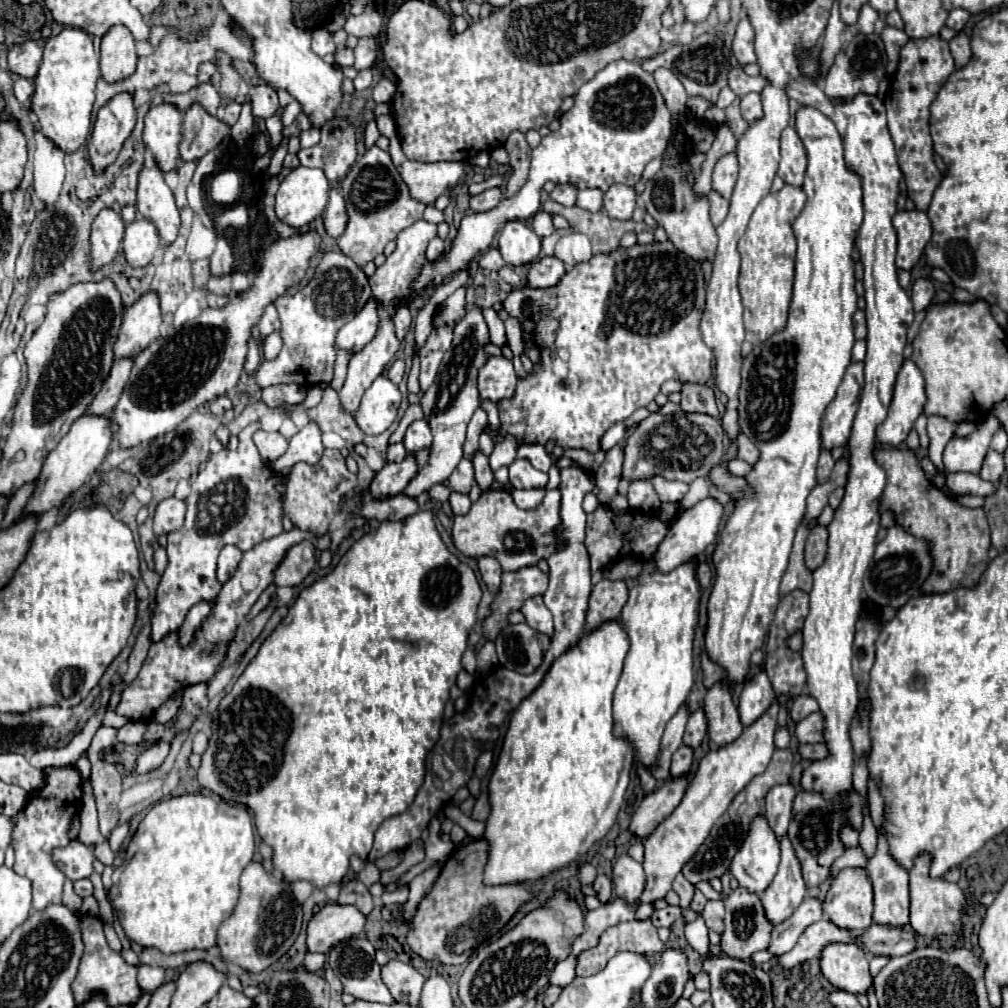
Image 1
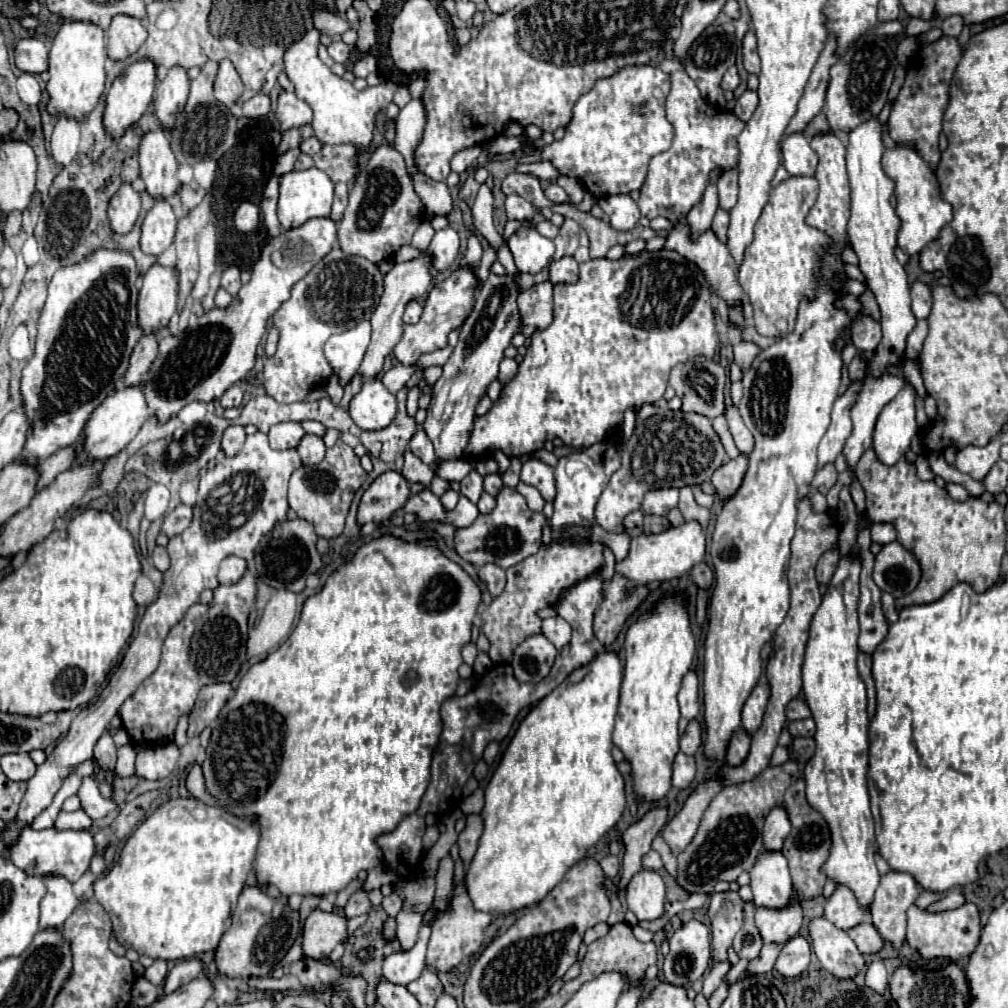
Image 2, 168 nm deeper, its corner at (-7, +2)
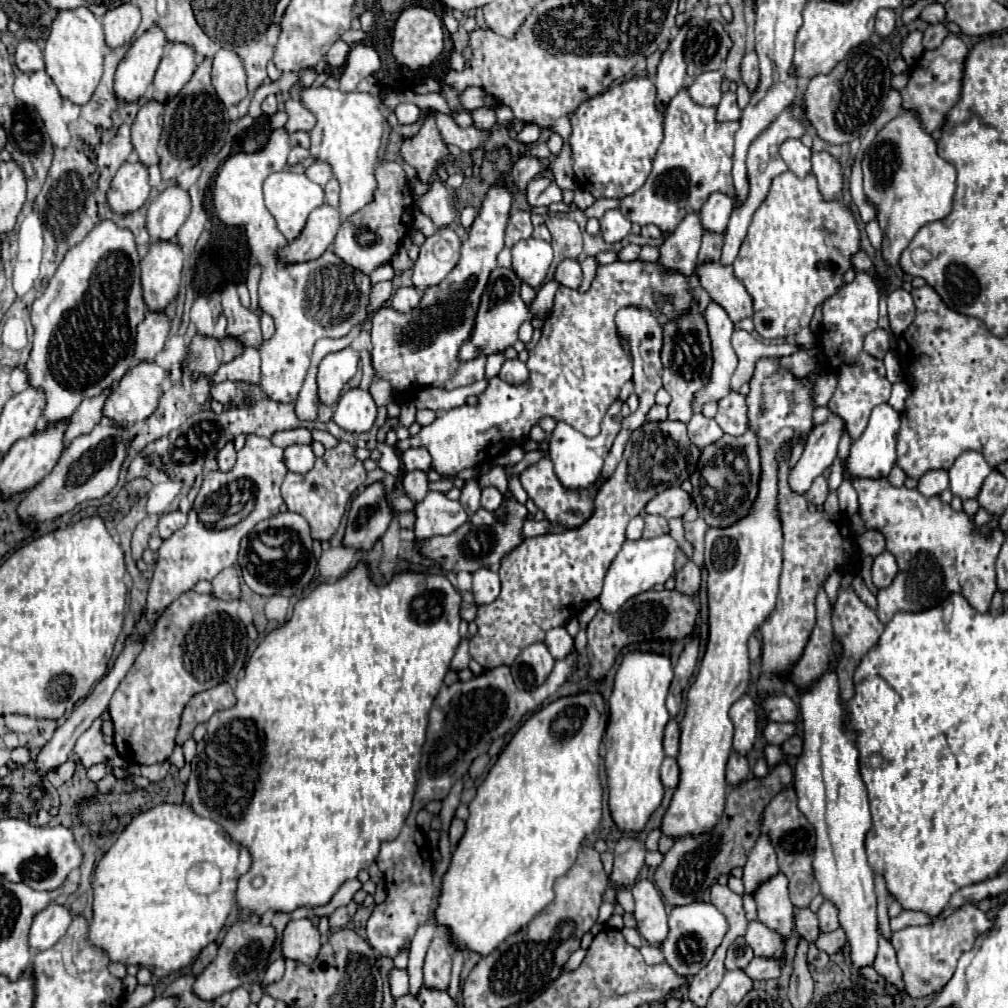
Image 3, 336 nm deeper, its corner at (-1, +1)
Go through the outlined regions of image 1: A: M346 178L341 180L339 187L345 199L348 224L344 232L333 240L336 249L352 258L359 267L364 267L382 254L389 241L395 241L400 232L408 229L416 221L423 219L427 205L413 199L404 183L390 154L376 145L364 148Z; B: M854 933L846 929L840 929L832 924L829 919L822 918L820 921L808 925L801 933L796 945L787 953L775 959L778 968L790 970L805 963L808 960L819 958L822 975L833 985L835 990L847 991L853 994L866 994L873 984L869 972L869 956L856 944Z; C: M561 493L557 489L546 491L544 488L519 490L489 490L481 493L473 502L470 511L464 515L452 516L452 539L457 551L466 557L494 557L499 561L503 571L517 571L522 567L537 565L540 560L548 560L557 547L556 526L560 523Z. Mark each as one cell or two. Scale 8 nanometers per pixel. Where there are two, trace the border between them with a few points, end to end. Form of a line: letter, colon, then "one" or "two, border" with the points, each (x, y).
A: one
B: two, border (853, 941), (828, 941), (819, 950), (819, 957)
C: two, border (510, 491), (515, 504), (525, 509), (536, 508), (547, 491)

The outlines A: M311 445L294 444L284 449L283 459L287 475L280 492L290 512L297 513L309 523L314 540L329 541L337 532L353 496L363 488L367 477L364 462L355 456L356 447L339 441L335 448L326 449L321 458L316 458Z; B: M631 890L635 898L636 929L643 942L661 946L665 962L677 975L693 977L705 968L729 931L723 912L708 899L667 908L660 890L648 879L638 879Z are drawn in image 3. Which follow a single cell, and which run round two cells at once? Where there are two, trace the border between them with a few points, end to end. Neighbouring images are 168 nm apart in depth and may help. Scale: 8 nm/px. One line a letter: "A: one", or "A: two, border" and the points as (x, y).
A: two, border (316, 458), (313, 467), (305, 473), (288, 472)
B: two, border (668, 908), (667, 923), (669, 931), (661, 945)

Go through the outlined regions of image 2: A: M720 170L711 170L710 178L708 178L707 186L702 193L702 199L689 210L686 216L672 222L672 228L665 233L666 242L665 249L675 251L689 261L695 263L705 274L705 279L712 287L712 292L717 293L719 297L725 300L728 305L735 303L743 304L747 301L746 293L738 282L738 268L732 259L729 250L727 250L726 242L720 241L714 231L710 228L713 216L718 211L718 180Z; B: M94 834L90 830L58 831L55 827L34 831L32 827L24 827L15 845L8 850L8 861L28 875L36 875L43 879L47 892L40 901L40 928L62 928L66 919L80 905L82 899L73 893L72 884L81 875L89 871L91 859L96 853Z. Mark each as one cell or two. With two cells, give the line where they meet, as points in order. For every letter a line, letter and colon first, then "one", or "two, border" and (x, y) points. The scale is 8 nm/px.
A: two, border (686, 216), (686, 221), (694, 236), (710, 228)
B: two, border (41, 877), (44, 874), (61, 874), (72, 883)

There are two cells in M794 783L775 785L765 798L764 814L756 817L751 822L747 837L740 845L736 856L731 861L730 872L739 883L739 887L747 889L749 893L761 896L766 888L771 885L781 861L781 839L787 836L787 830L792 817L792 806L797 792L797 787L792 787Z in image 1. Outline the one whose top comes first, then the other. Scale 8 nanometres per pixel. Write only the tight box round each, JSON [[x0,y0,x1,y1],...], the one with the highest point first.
[[763,783,797,842],[730,815,781,896]]

